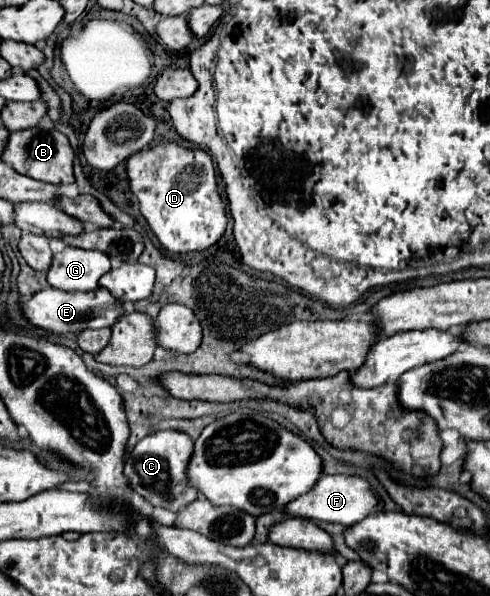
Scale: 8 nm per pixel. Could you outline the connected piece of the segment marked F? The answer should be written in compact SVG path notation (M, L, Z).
M322 475L308 493L304 493L304 495L296 497L296 501L290 501L288 505L284 505L282 511L292 517L340 523L344 527L350 527L350 525L362 521L366 515L370 515L374 511L382 511L382 505L384 503L376 495L376 491L364 479L350 477L350 475Z

